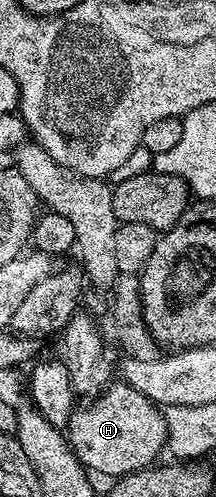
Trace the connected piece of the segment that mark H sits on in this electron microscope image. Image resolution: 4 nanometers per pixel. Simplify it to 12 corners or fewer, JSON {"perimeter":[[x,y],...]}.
{"perimeter":[[111,382],[64,428],[95,476],[131,475],[167,450],[159,404]]}

